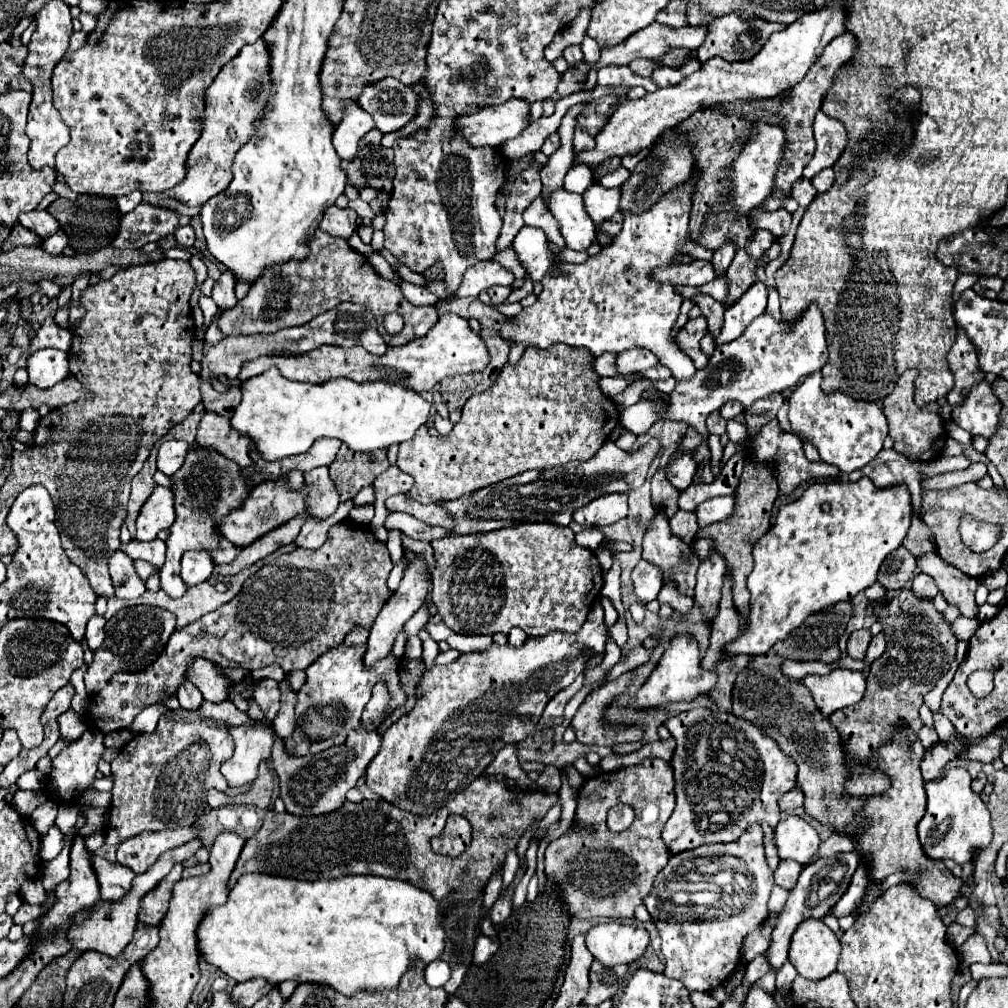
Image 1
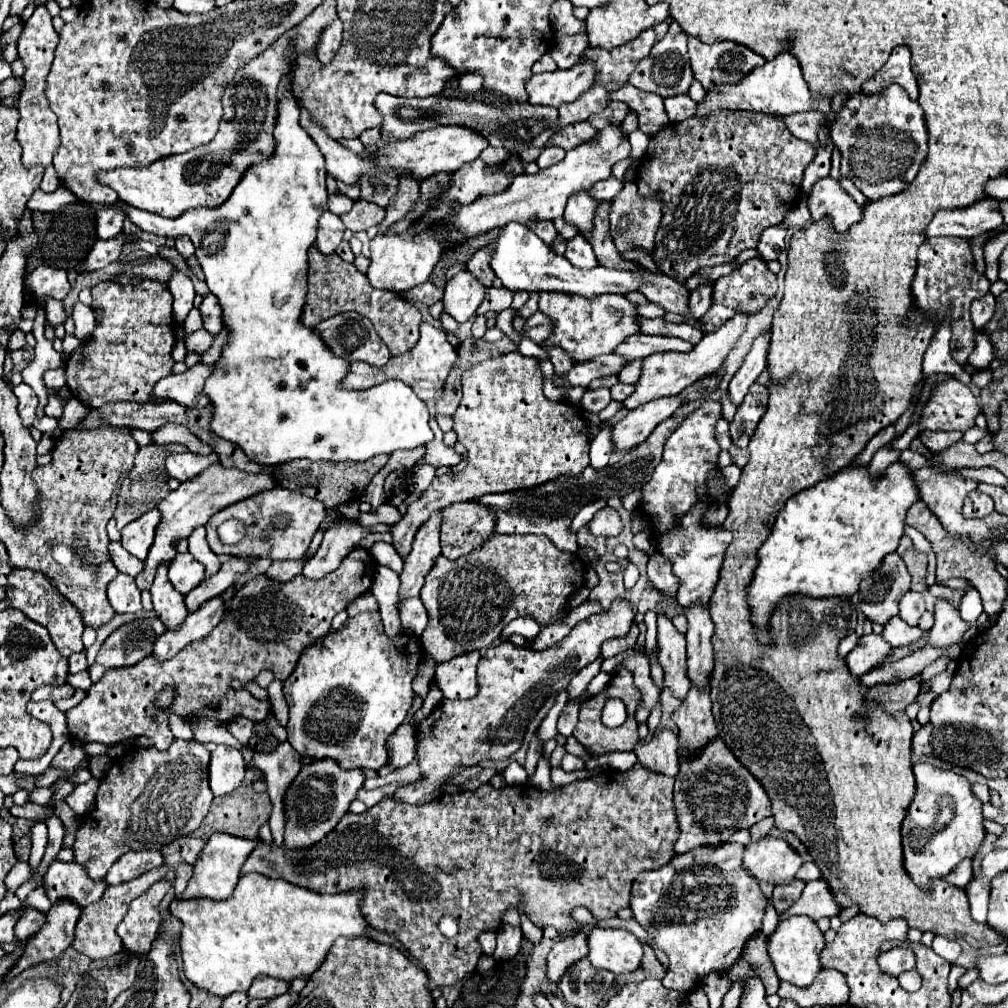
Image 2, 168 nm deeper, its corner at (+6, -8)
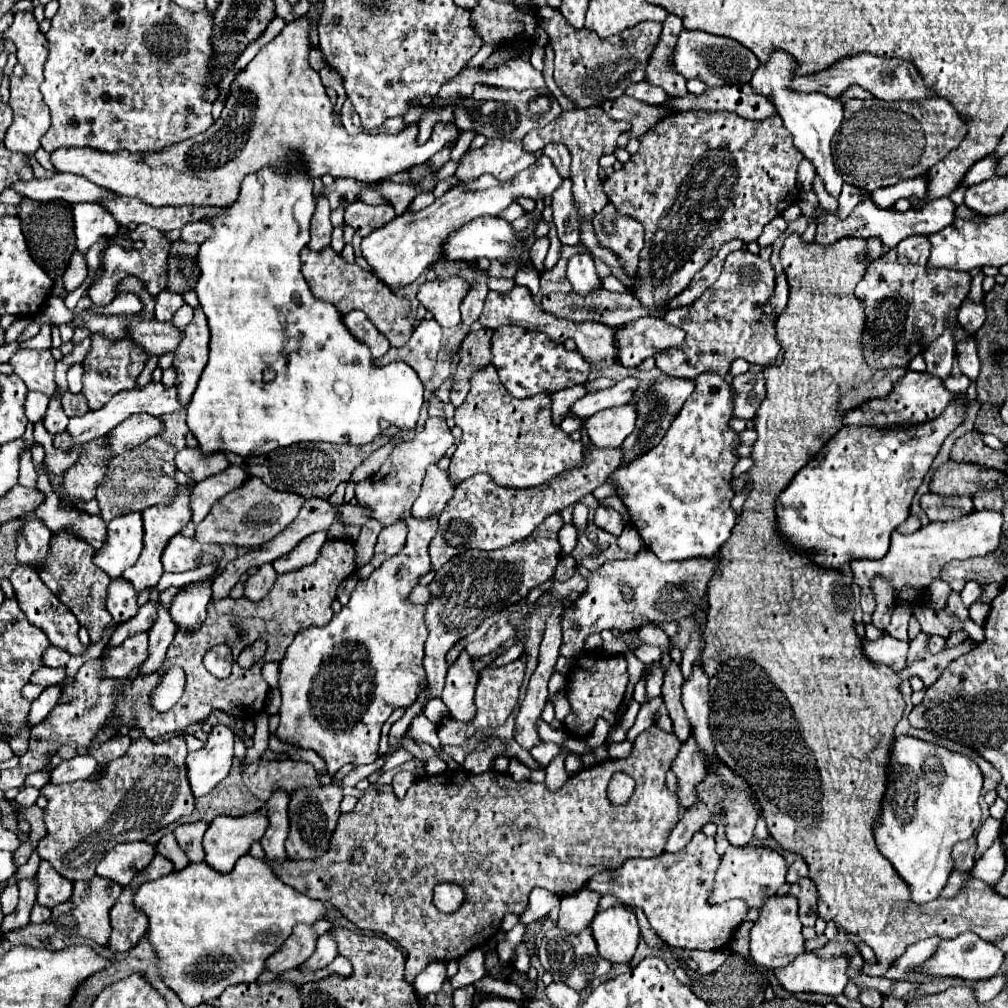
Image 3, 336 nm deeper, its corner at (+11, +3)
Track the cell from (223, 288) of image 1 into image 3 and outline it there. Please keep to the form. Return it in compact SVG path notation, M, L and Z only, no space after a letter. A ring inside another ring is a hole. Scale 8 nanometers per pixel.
M196 306L194 320L190 322L190 326L184 328L184 340L182 346L178 346L178 350L174 352L176 358L172 364L178 370L176 386L184 404L190 402L198 386L200 374L208 362L208 338L210 338L208 318L202 306Z

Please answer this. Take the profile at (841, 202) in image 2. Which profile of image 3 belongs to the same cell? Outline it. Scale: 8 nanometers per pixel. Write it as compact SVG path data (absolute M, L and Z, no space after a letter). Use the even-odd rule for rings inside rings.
M938 198L930 202L930 206L910 208L906 212L898 212L892 208L878 208L874 202L860 202L854 212L846 218L840 218L836 212L828 212L818 218L818 230L816 230L816 242L820 246L828 246L844 236L858 236L858 238L880 238L882 244L894 248L900 240L914 236L914 234L934 234L956 220L956 204L950 198Z

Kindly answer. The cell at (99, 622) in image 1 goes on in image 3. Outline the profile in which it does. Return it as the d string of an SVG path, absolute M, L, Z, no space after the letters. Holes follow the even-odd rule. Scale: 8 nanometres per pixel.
M50 646L50 650L46 650L46 654L42 656L42 660L44 660L44 666L58 668L58 666L66 666L68 664L70 654L66 654L66 650L62 650L58 646Z

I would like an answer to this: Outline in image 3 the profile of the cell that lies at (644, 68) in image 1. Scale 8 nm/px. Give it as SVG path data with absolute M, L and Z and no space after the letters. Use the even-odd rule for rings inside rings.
M668 14L662 26L664 28L660 40L648 58L644 80L652 86L660 86L662 90L666 90L668 96L684 96L688 94L686 78L674 70L674 48L678 42L678 34L684 30L684 26L682 20L674 14Z

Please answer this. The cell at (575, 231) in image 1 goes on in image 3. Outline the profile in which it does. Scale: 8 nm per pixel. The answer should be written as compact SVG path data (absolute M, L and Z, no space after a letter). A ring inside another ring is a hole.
M574 254L568 260L568 280L578 294L590 294L600 288L600 278L596 276L592 254Z

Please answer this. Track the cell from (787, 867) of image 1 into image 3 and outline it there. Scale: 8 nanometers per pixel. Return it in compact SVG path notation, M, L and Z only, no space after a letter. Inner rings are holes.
M806 876L806 878L798 878L792 886L790 886L790 896L798 898L800 904L800 920L804 926L814 926L816 918L818 918L818 890L814 886L814 882Z

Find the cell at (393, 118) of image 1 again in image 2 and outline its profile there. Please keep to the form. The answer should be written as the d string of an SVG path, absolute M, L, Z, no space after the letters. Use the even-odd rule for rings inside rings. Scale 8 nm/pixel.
M381 93L375 99L377 109L383 115L383 139L379 145L387 145L395 139L411 137L419 131L431 129L435 125L467 125L467 129L477 129L481 137L487 137L491 147L503 147L511 155L519 155L529 147L545 147L551 135L557 131L559 113L555 107L535 107L531 103L509 103L509 105L489 105L475 99L451 99L445 95L409 99Z

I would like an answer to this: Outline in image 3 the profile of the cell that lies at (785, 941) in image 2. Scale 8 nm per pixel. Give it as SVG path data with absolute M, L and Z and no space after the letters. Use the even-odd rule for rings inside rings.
M772 896L760 908L760 918L750 930L750 954L756 964L766 968L786 968L796 956L804 954L802 922L798 918L798 904L794 896Z

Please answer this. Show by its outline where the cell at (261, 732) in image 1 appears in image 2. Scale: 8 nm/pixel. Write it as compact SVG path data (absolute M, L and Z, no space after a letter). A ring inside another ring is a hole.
M217 745L209 761L209 785L213 797L229 795L233 789L241 785L243 775L245 775L245 763L241 751L229 745Z

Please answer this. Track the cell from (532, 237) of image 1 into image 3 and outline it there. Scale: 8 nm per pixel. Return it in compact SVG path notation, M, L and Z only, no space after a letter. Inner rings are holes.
M480 216L474 222L464 224L460 230L456 230L454 236L446 240L442 254L448 260L476 262L478 258L488 258L488 260L498 260L504 266L508 266L510 262L516 262L518 268L532 266L532 256L530 256L530 248L526 246L526 240L516 240L516 228L500 216Z

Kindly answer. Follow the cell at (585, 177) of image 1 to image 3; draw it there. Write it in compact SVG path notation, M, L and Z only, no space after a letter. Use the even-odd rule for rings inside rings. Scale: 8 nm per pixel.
M566 180L554 194L552 194L552 212L554 212L554 224L558 228L558 238L562 244L576 246L580 244L580 226L578 226L578 216L576 208L572 202L572 192L570 192L570 180Z

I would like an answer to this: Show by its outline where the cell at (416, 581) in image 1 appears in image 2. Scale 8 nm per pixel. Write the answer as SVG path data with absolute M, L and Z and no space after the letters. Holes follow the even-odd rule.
M441 511L431 513L431 517L419 527L413 549L405 561L405 569L401 573L401 589L399 597L407 599L419 595L425 585L425 577L441 553L439 547L439 531L441 531Z

